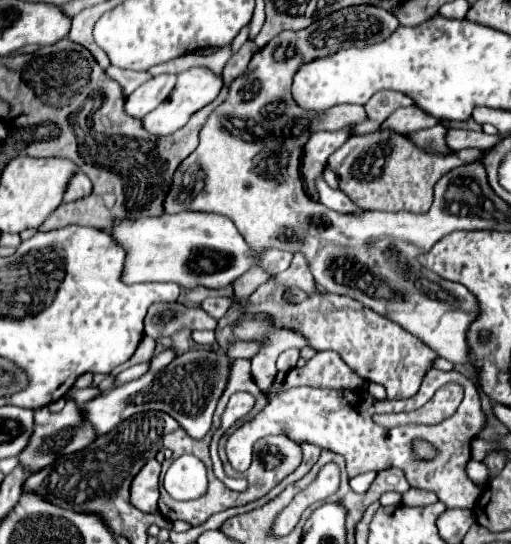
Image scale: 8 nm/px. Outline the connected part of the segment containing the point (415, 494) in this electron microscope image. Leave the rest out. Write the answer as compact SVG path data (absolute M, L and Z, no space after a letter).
M410 487L402 495L402 503L406 503L406 505L428 505L428 503L436 503L436 501L438 501L438 497L432 495L432 491L416 489L416 487Z

